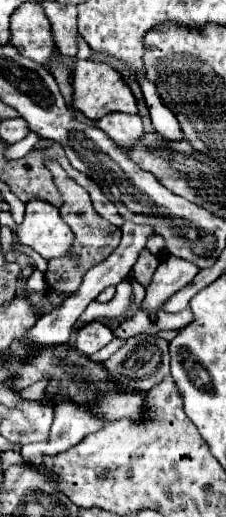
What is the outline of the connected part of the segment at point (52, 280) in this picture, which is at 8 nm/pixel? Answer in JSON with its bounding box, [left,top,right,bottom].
[45,174,121,294]

